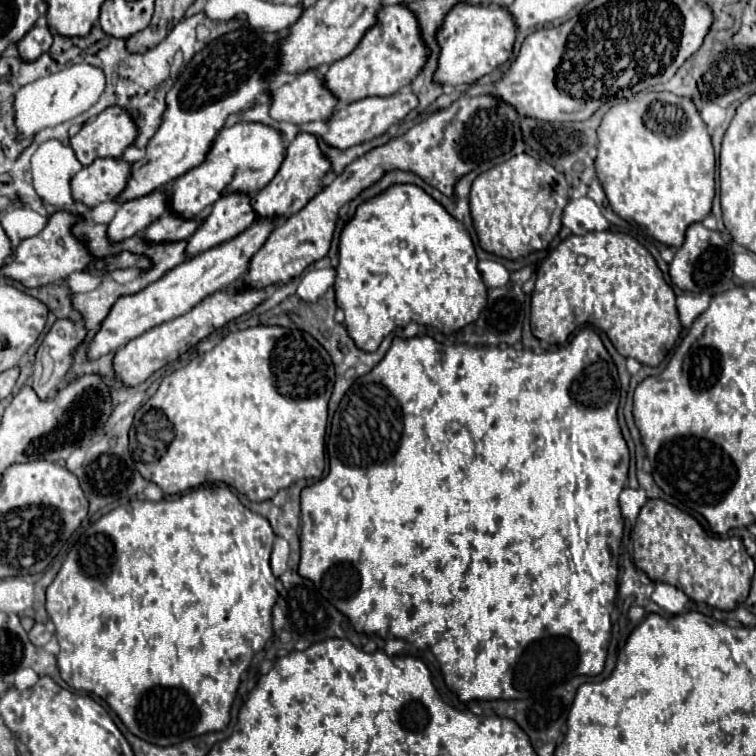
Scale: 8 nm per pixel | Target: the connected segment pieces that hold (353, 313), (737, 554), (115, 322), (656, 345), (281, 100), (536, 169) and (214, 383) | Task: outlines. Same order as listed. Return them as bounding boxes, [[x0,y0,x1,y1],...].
[[333,184,487,352],[631,500,755,610],[87,220,273,360],[531,230,681,366],[268,70,337,124],[469,154,569,260],[133,326,335,502]]

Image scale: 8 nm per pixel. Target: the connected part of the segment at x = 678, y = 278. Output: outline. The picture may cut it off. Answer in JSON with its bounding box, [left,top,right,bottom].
[669,222,733,294]

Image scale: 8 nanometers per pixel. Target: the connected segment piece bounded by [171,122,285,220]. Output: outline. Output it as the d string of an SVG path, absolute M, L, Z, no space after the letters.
M237 122L231 128L221 128L205 160L171 182L171 210L173 214L191 220L201 216L225 194L241 192L253 196L273 180L283 158L285 158L283 136L273 126Z

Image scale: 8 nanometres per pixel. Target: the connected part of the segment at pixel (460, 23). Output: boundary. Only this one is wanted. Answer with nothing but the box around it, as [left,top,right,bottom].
[433,4,517,86]

